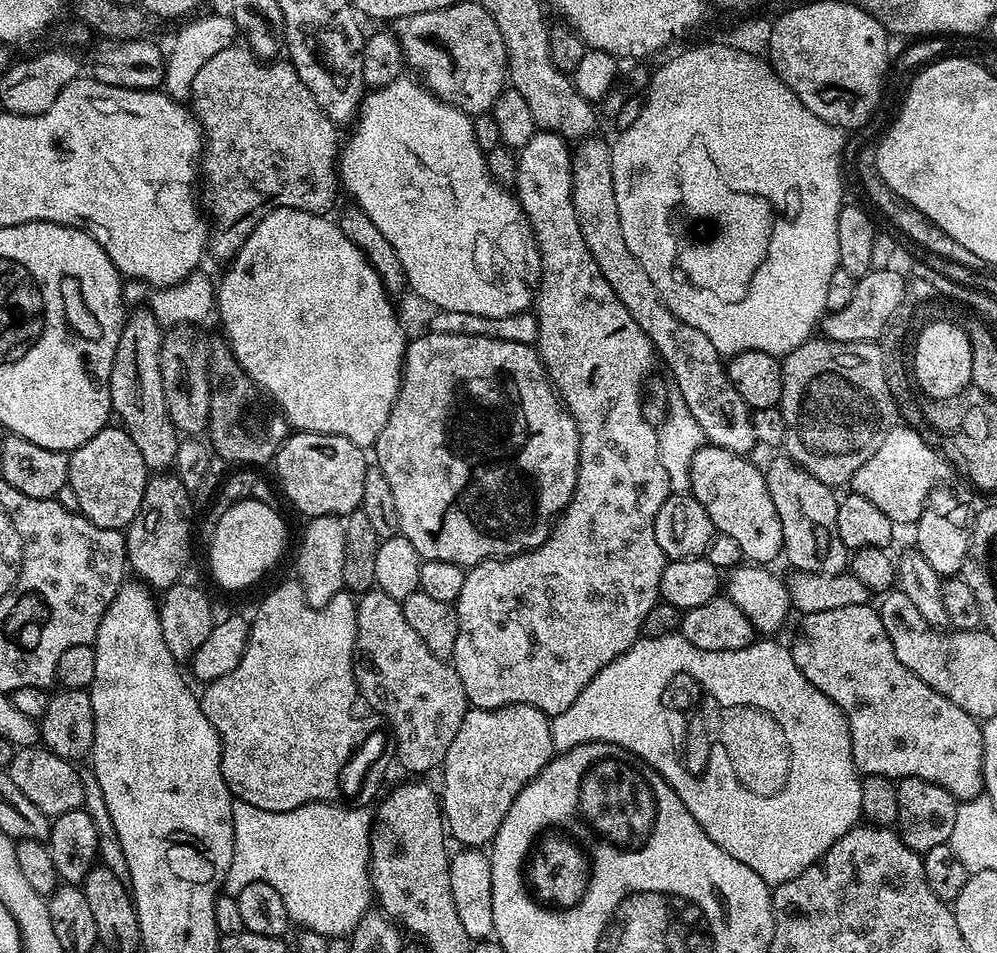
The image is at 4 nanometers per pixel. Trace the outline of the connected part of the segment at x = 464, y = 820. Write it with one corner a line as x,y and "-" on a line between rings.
511,704
498,708
471,707
458,728
457,737
450,744
440,767
444,780
441,787
441,809
449,833
463,847
485,847
496,836
514,798
535,778
556,754
553,746
551,719
537,707

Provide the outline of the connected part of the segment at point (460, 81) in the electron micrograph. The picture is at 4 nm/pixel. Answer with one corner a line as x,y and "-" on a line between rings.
458,2
454,6
446,6
442,10
430,10
429,12
419,12
418,14
410,14
403,16
402,19
395,21
394,35
400,42
400,49
404,52
404,58
409,69
413,68
417,72
415,75
426,85
429,92
436,95
438,100
445,100
450,106
454,106
458,110
462,110
467,116
474,117
483,112
492,112
496,104
496,100
506,89
509,83
508,79
508,55
506,54
506,42
502,38
502,34
498,30
498,26
494,22
491,14
483,8
479,2
472,2
472,4
464,4

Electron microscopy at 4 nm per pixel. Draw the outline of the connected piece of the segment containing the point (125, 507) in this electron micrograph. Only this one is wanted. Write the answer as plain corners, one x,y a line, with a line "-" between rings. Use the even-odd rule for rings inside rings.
105,426
101,432
94,434
90,442
86,442
80,448
76,448
68,458
68,483
67,487
72,488
72,496
76,499
75,507
80,515
85,516
94,526
103,528
127,529
128,523
138,514
138,506
142,506
142,494
146,490
150,479
150,471
142,460
141,451
134,446
123,427

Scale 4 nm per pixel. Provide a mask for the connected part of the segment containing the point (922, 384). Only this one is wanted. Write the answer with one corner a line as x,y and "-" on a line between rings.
934,320
923,326
925,328
917,336
915,333
914,347
910,352
915,387
920,387
924,391
923,395
930,400
954,398
954,394
965,391
972,383
970,338
959,323
950,320

